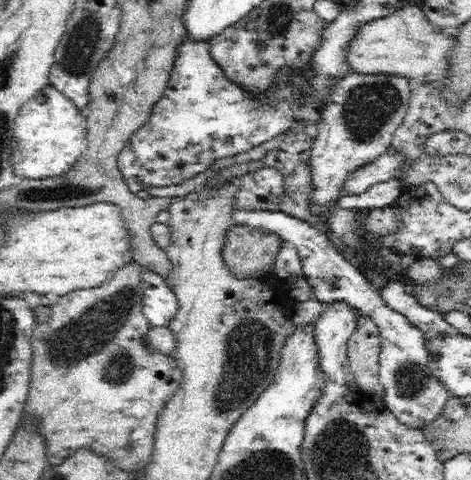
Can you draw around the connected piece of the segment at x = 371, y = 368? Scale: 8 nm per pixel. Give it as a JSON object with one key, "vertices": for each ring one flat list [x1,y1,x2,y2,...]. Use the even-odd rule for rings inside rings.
{"vertices":[[360,315,357,318,355,333,350,337,347,345,346,355,350,360,350,370,359,388,366,395,378,390,381,340,375,321]]}

